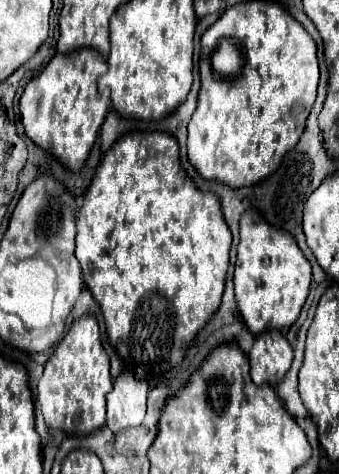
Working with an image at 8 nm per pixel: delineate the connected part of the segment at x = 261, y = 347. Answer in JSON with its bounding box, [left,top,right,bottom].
[248,331,292,387]

